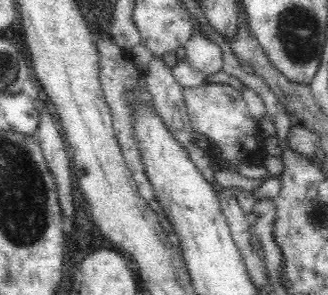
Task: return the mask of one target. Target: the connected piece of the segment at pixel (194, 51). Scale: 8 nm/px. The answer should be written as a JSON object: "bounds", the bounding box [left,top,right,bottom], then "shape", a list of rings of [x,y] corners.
{"bounds":[184,33,227,77],"shape":[[[193,33],[184,47],[185,59],[206,77],[217,74],[227,66],[221,47],[201,33]]]}

